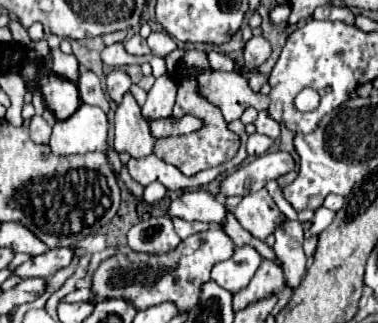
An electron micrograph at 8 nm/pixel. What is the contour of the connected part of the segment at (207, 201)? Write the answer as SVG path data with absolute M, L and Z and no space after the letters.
M193 190L185 192L181 198L173 200L169 204L169 216L177 216L183 220L201 220L209 224L221 224L225 220L227 208L215 200L209 192L203 190Z

